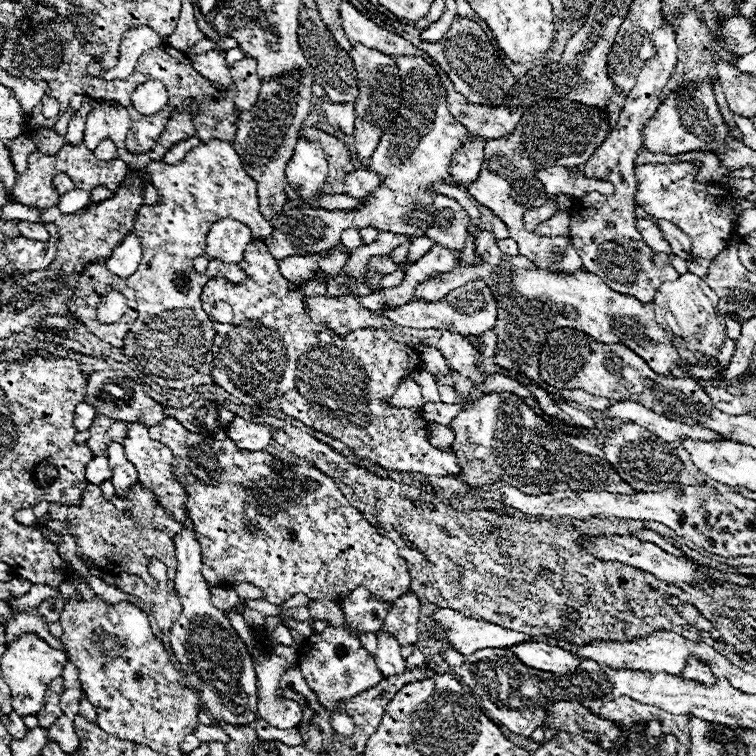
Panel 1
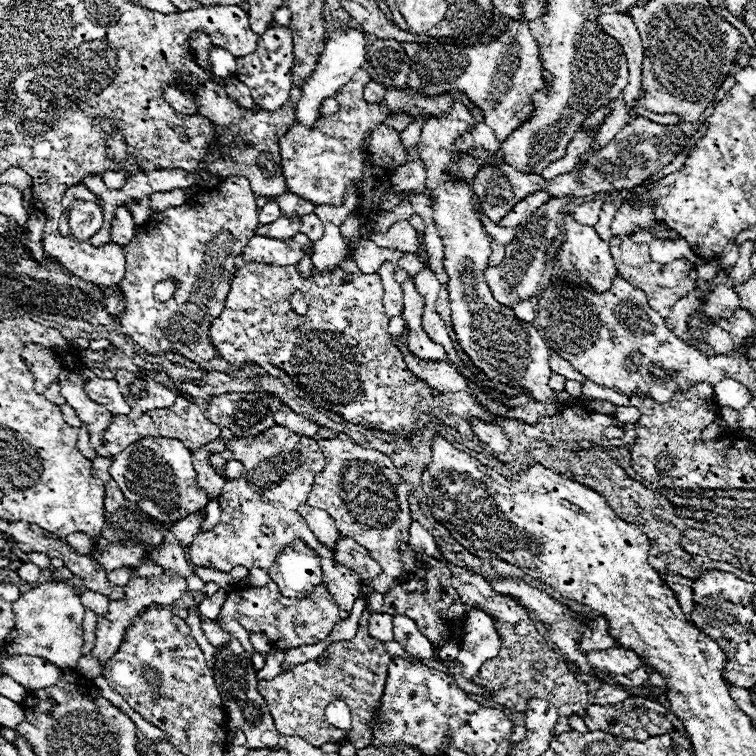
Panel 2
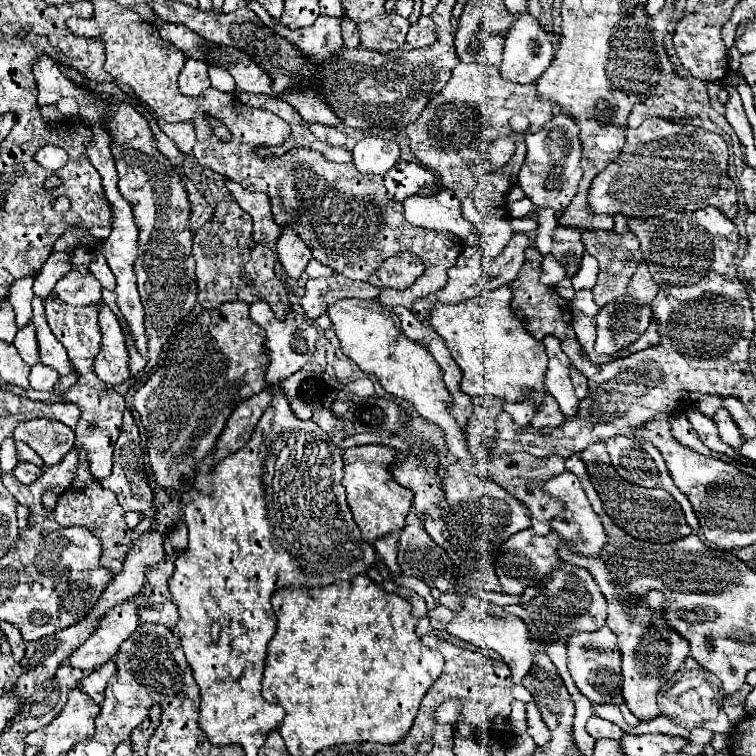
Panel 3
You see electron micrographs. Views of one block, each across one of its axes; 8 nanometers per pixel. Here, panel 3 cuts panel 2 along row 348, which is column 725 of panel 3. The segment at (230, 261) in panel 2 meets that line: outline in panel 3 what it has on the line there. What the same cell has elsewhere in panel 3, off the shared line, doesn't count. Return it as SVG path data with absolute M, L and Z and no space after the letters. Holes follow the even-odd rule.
M664 120L664 144L662 144L662 140L658 142L658 138L656 138L656 142L638 142L638 140L632 140L632 142L636 142L638 146L638 150L636 152L622 152L612 164L616 164L616 168L612 166L612 170L610 168L606 168L604 170L604 174L600 174L600 178L596 176L594 180L592 180L592 186L590 186L590 196L588 196L588 200L590 200L590 210L594 212L594 214L610 214L610 216L614 216L614 214L624 214L624 216L632 216L632 218L650 218L650 216L660 216L660 214L666 214L666 212L680 212L680 210L698 210L698 208L706 208L706 206L714 206L714 208L718 208L718 210L722 210L722 214L724 216L728 216L728 218L734 218L736 216L736 188L734 188L734 184L732 184L732 180L728 178L728 144L724 142L724 138L722 136L718 136L718 134L712 134L712 132L708 132L708 130L704 130L704 128L698 128L698 126L692 126L692 124L678 124L678 122L668 122L668 120Z

